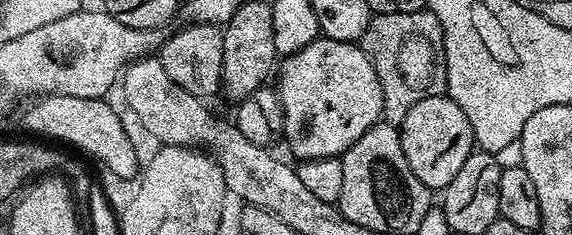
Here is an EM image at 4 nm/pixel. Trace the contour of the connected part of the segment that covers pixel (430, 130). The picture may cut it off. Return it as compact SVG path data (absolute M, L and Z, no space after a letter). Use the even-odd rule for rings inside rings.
M445 94L427 96L419 100L407 112L407 116L399 124L403 154L407 156L407 164L411 164L411 172L423 180L428 190L444 192L455 180L459 168L467 164L470 154L474 153L473 128L467 112L455 100Z

